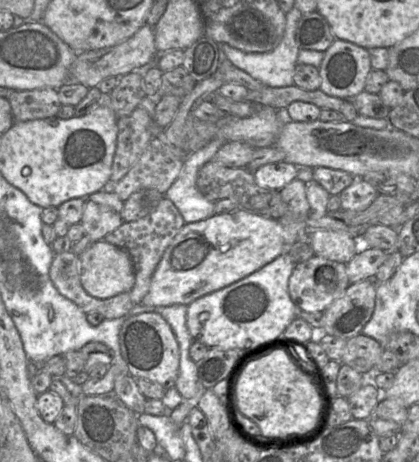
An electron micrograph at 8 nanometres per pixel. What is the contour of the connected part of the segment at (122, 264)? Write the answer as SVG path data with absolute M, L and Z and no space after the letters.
M101 240L78 256L80 282L90 296L107 299L132 289L134 266L124 249Z

